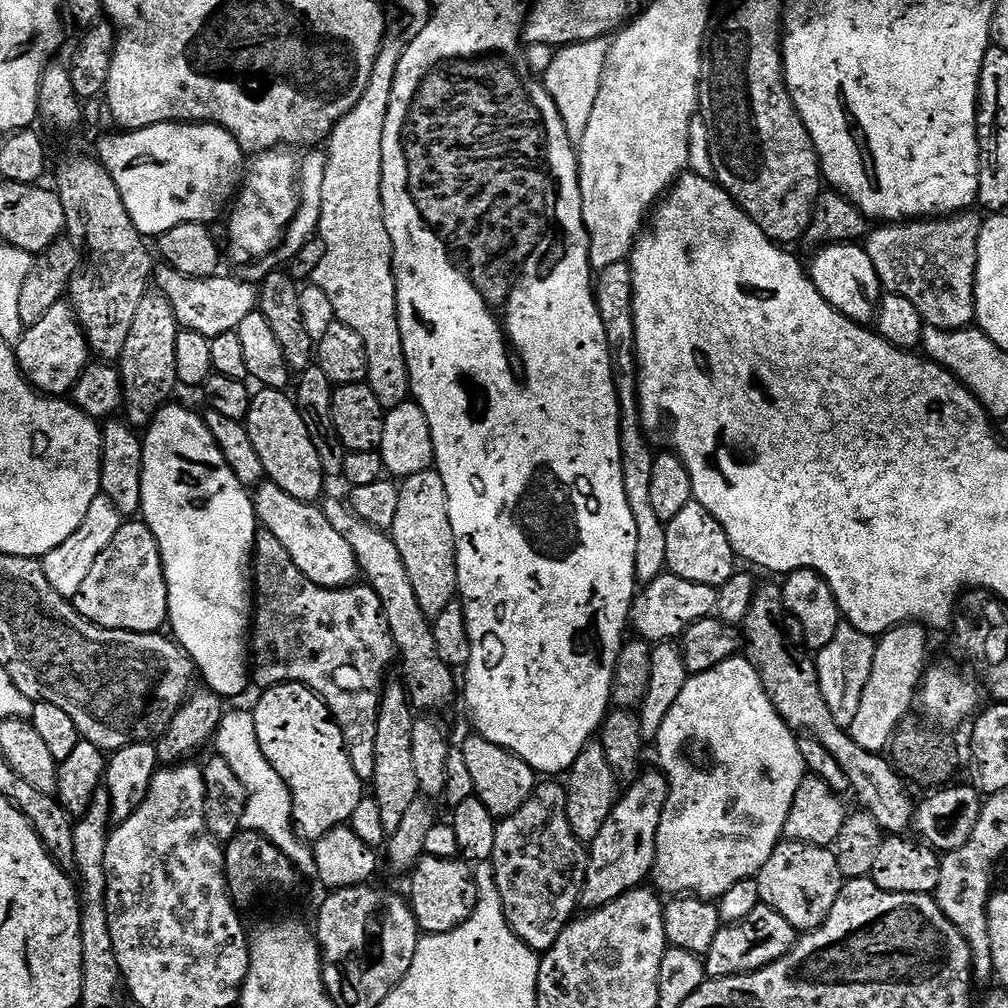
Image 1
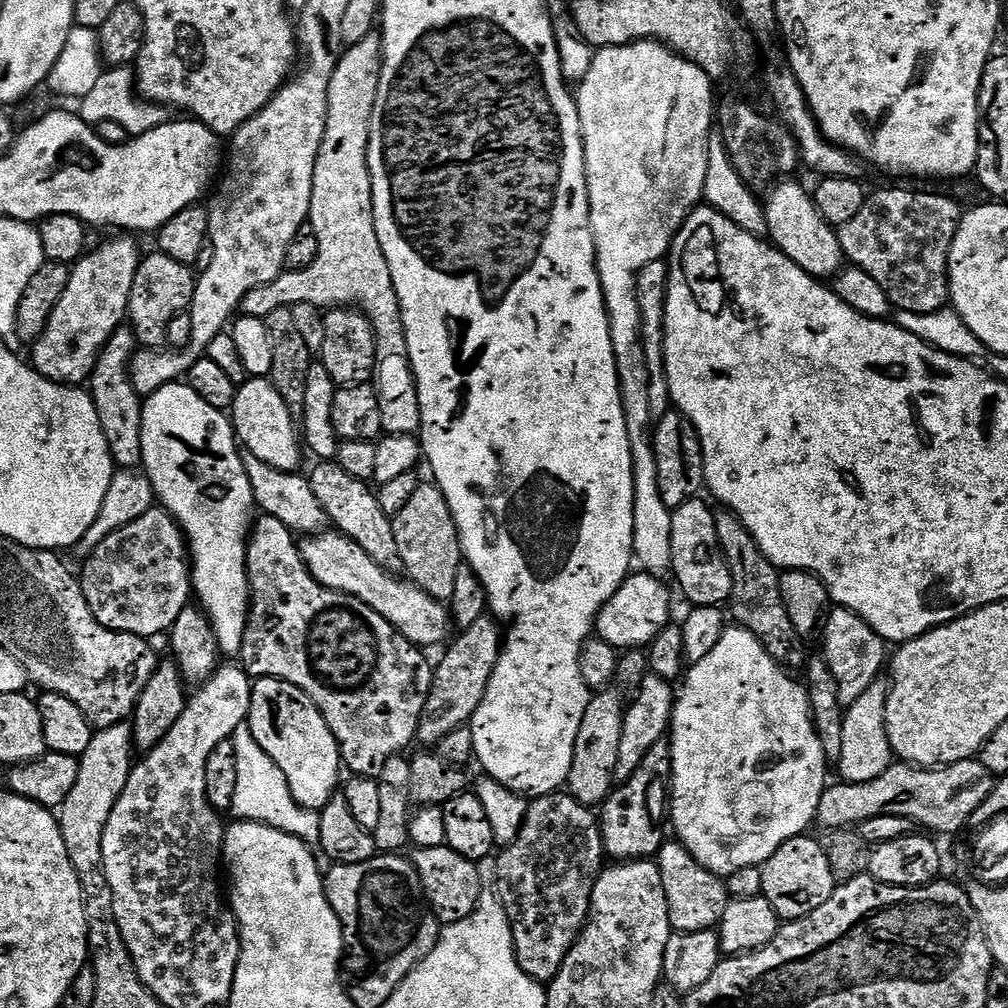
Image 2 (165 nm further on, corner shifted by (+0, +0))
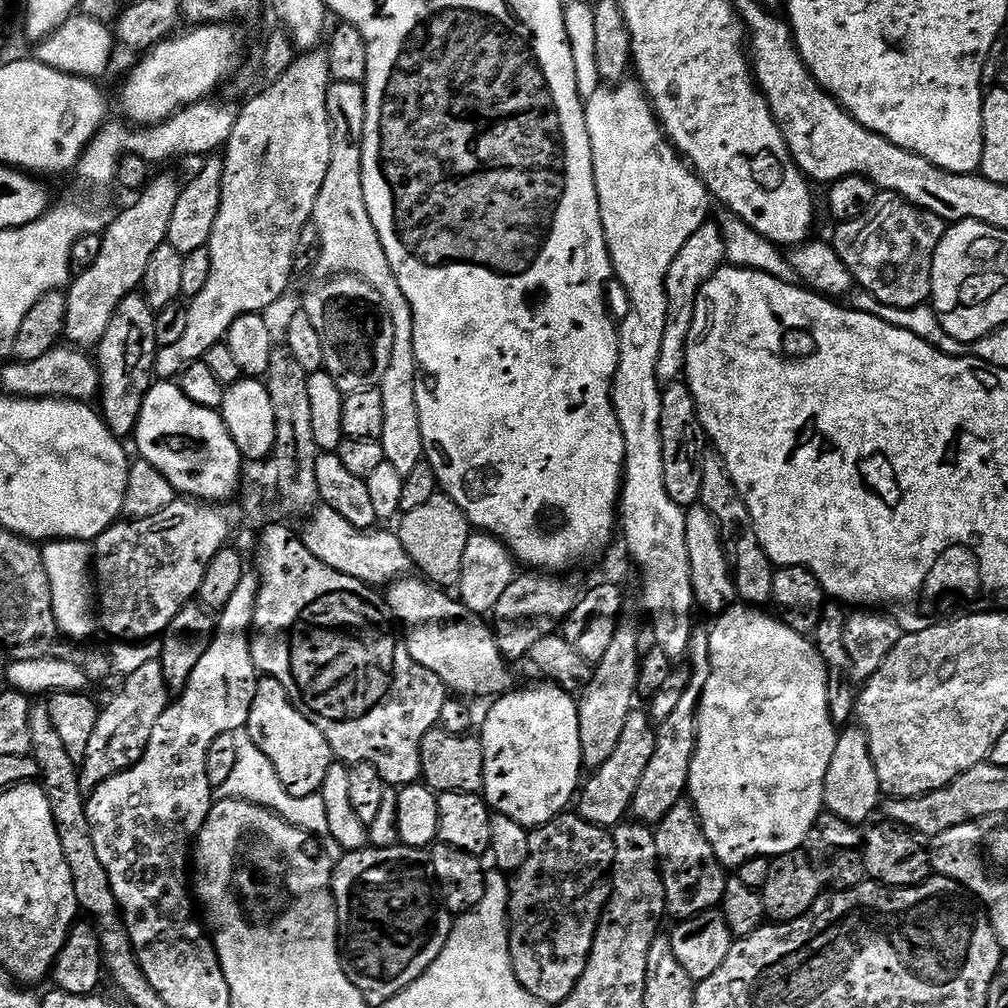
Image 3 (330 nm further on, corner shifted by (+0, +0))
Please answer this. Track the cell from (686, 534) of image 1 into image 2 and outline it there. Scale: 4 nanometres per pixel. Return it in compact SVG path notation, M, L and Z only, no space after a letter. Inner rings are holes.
M703 499L688 500L672 512L670 526L671 575L676 575L676 584L684 591L689 605L724 606L732 599L732 579L724 552L718 542L716 512L703 504Z

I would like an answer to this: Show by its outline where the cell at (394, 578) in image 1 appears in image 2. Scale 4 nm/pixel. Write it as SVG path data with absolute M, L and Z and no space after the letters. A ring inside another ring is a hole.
M320 462L315 465L312 476L307 477L310 490L314 490L314 498L318 498L318 506L328 515L331 527L342 536L348 536L374 562L385 568L387 572L400 574L404 572L404 564L398 554L398 542L394 538L392 517L382 510L376 492L365 481L350 478L334 462Z

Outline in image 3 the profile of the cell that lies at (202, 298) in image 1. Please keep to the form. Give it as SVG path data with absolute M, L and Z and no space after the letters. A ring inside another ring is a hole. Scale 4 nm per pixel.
M333 82L328 85L328 93L326 94L326 110L330 118L330 126L332 127L332 149L330 150L330 166L326 170L326 178L322 182L322 190L318 190L318 198L316 205L312 211L312 220L316 225L318 234L320 235L320 255L316 257L316 266L314 269L315 275L320 275L320 278L331 278L334 276L356 276L360 280L365 280L372 289L374 289L380 296L380 301L383 302L385 310L388 311L388 316L392 319L394 326L394 350L390 358L390 366L386 370L386 374L382 374L382 382L378 386L382 394L382 407L383 407L383 421L382 434L380 435L379 442L384 451L384 459L390 465L394 466L394 470L398 470L398 474L405 476L410 474L410 470L414 470L414 466L418 466L424 460L424 439L422 438L422 426L418 422L418 398L416 397L416 378L418 375L418 365L416 362L416 355L414 354L414 318L412 317L412 307L406 298L406 294L402 294L402 286L398 286L398 278L394 274L394 270L390 266L390 258L386 258L386 250L382 246L382 242L378 238L378 234L374 230L374 222L368 213L366 206L366 198L364 197L364 187L362 186L362 146L364 145L364 127L366 126L366 94L364 93L363 84L355 84L354 82Z

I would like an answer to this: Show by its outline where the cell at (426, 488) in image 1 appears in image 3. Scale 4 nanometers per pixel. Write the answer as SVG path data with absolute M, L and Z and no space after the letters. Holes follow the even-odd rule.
M437 494L416 509L399 517L398 535L406 554L411 558L415 571L429 584L441 589L452 590L459 585L462 574L462 558L466 542L474 534L466 514L451 498Z

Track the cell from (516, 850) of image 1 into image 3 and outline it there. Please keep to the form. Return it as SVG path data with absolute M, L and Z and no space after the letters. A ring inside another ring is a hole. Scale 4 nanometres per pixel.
M561 814L555 816L550 822L546 822L540 828L531 829L528 833L530 838L530 858L511 877L508 886L508 945L510 946L510 958L514 966L514 974L518 982L534 998L538 998L546 1006L559 1006L566 998L570 998L570 990L578 986L578 978L586 970L586 962L590 958L590 950L594 946L596 931L600 925L600 919L604 908L608 905L608 899L612 896L612 863L614 862L614 842L612 833L607 828L600 828L597 824L586 822L578 814Z

